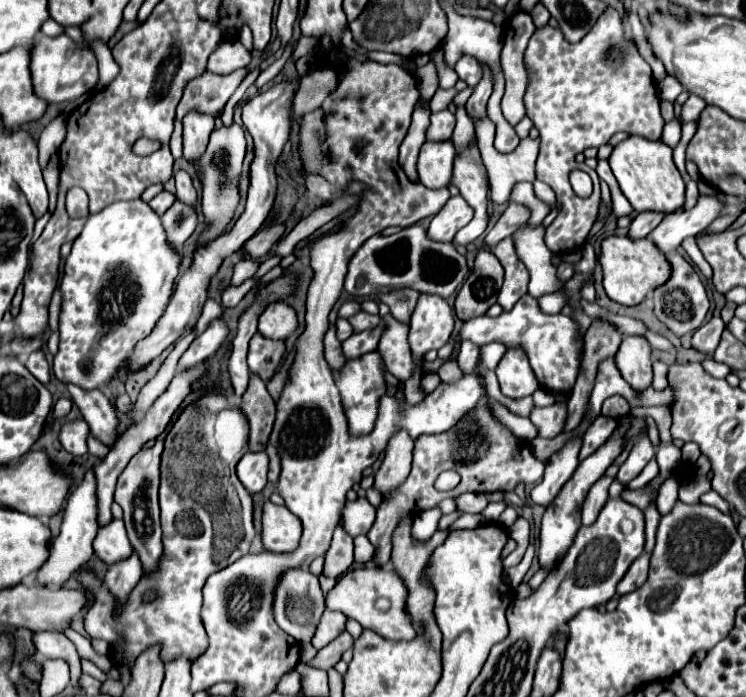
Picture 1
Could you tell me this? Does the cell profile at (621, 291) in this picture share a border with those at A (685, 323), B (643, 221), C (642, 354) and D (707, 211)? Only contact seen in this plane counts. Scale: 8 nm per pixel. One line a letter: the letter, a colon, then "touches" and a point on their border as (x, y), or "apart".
A: touches (670, 275)
B: touches (636, 239)
C: apart
D: touches (657, 246)

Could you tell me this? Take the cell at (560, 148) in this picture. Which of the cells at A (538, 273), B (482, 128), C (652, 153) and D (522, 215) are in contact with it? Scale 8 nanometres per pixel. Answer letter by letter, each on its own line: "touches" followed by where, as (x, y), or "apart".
A: touches (546, 243)
B: touches (536, 159)
C: touches (644, 137)
D: apart

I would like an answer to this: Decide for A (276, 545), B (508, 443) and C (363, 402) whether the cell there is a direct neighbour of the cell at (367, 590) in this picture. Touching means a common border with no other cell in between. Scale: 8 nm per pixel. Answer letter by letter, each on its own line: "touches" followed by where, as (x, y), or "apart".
A: apart
B: touches (377, 566)
C: apart

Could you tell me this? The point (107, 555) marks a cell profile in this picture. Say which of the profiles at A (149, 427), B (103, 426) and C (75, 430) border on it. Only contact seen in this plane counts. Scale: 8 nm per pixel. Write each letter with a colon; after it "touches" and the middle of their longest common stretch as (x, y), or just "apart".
A: touches (106, 525)
B: apart
C: apart

